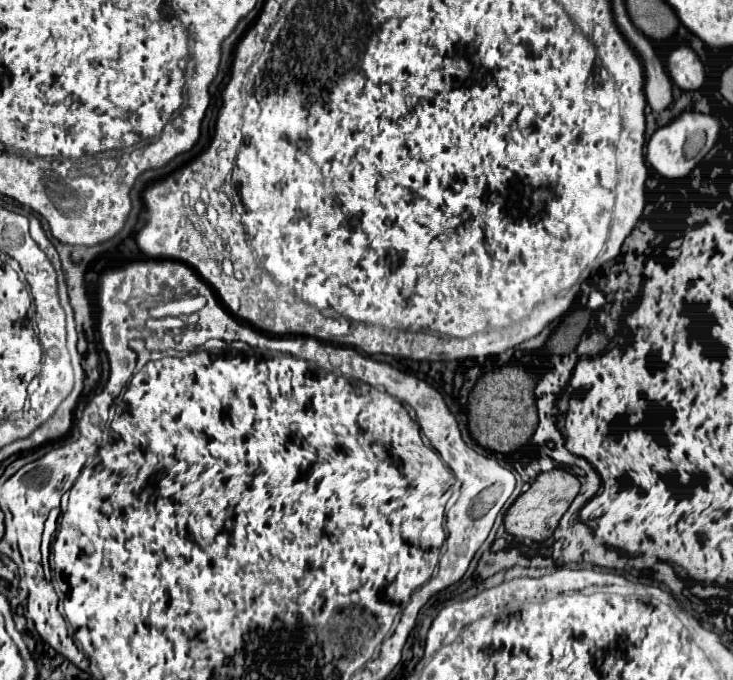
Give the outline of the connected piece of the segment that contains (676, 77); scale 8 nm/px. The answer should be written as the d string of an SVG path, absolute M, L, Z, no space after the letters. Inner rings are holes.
M686 45L671 51L667 59L667 73L683 91L695 91L705 83L704 65L696 53Z

